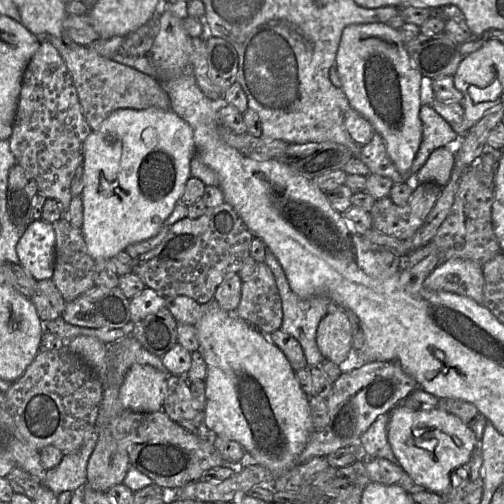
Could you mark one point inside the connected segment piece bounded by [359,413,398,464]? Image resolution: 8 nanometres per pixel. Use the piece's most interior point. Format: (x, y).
(374, 441)

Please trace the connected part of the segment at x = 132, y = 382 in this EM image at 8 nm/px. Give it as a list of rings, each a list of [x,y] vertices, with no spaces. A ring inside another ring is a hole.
[[[132,365],[119,388],[119,399],[123,407],[134,412],[163,410],[167,376],[150,365]]]

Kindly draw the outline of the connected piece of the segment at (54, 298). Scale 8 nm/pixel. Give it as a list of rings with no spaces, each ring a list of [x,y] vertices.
[[[52,279],[38,281],[30,298],[41,321],[51,321],[62,317],[66,302]]]

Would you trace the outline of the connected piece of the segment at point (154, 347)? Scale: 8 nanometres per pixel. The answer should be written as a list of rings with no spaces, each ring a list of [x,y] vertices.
[[[163,307],[157,313],[133,323],[129,327],[129,335],[150,353],[163,357],[177,343],[177,325],[169,309]]]

